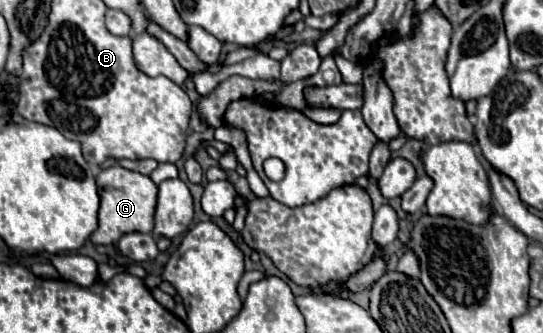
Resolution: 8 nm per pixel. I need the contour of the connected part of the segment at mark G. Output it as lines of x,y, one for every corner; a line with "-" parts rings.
112,165
108,169
102,169
96,177
98,183
98,193
100,193
100,225
92,233
90,241
94,245
110,245
116,243
122,235
138,231
138,233
150,233
154,227
154,207
156,207
156,193
158,187
152,183
150,177
128,171
120,165

